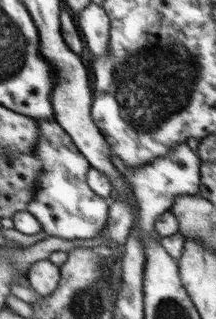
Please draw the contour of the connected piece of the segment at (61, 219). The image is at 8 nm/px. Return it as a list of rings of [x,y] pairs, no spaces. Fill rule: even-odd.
[[[36,119],[39,139],[33,155],[42,161],[42,172],[37,178],[34,200],[28,204],[42,230],[50,237],[62,240],[92,239],[108,224],[110,200],[98,196],[87,183],[90,163],[73,143],[71,136],[56,120]]]

